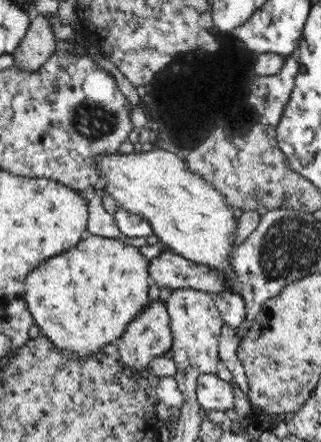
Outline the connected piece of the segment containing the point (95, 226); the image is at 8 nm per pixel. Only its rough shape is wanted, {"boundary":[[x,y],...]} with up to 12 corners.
{"boundary":[[101,186],[83,194],[88,205],[88,232],[120,240],[135,248],[146,238],[128,238],[102,204]]}

